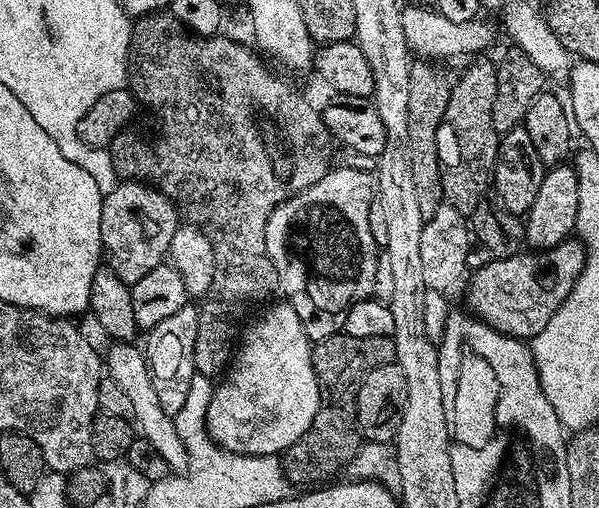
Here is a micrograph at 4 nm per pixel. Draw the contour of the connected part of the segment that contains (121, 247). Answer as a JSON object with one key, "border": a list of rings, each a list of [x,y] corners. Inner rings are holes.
{"border":[[[123,180],[103,195],[101,208],[102,257],[125,283],[141,280],[153,268],[164,265],[169,243],[179,231],[181,219],[174,202],[154,185],[143,180]],[[120,185],[120,186],[119,186]]]}

